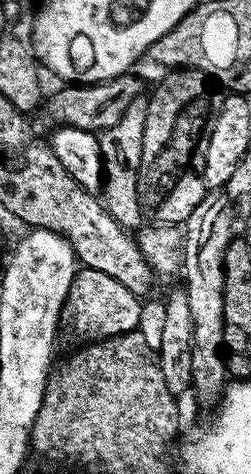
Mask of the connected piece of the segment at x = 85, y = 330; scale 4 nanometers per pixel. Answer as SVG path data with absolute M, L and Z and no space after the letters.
M82 267L78 271L74 281L71 282L69 297L66 298L63 320L77 336L82 336L82 341L92 342L100 340L106 336L122 336L124 332L135 332L139 326L139 314L141 313L142 297L131 294L123 282L115 282L115 278L103 274L103 270L91 270Z

